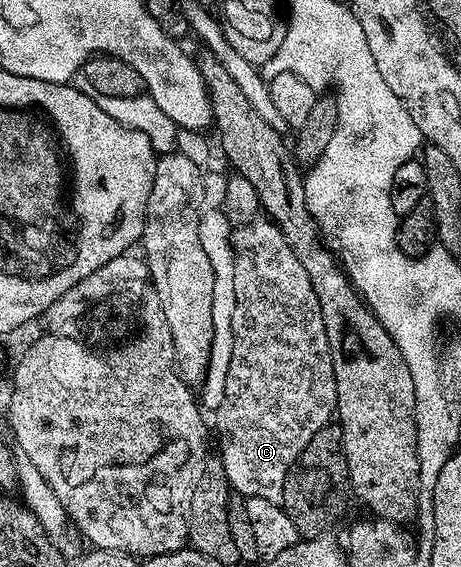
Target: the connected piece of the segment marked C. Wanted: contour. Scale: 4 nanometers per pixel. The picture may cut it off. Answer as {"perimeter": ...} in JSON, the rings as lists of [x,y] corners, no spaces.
{"perimeter":[[[238,174],[228,175],[223,209],[231,231],[235,305],[233,306],[233,318],[229,322],[231,357],[227,360],[227,377],[223,380],[223,397],[220,398],[219,409],[215,412],[215,428],[219,431],[217,456],[223,462],[227,483],[240,497],[256,496],[279,502],[283,498],[285,478],[291,473],[299,456],[309,447],[309,438],[313,438],[313,434],[317,434],[317,430],[321,430],[326,424],[332,423],[333,417],[336,415],[337,386],[333,374],[329,338],[325,334],[325,322],[321,318],[321,306],[317,302],[317,294],[313,294],[313,282],[309,282],[309,274],[305,274],[305,266],[301,266],[297,254],[293,254],[289,242],[285,242],[285,234],[281,234],[278,226],[267,217],[267,211],[261,206],[261,198],[257,198],[257,190],[253,190],[253,186],[249,186],[249,182],[245,182],[245,178],[241,178]]]}

